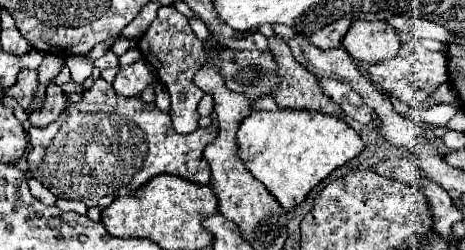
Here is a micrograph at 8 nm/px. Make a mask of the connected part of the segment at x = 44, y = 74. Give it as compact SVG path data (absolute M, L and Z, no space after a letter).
M47 54L37 70L39 82L42 83L42 85L48 85L48 83L52 83L52 81L54 81L54 77L60 73L62 65L64 65L64 59L62 59L62 57Z

